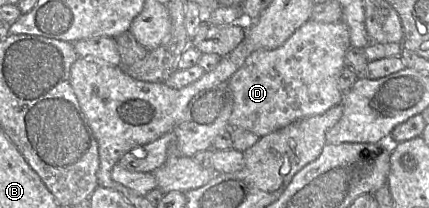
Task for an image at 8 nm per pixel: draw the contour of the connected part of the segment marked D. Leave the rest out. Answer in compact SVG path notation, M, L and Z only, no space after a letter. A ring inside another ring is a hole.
M309 20L280 47L252 52L229 79L234 103L228 127L240 127L262 137L341 104L344 94L338 88L338 79L345 67L345 54L350 47L349 28L343 21L321 23Z

